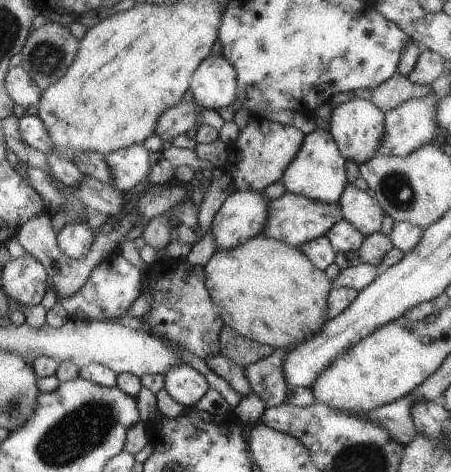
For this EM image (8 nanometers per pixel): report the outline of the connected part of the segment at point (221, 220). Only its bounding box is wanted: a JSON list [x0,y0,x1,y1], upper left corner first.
[210,190,270,251]

